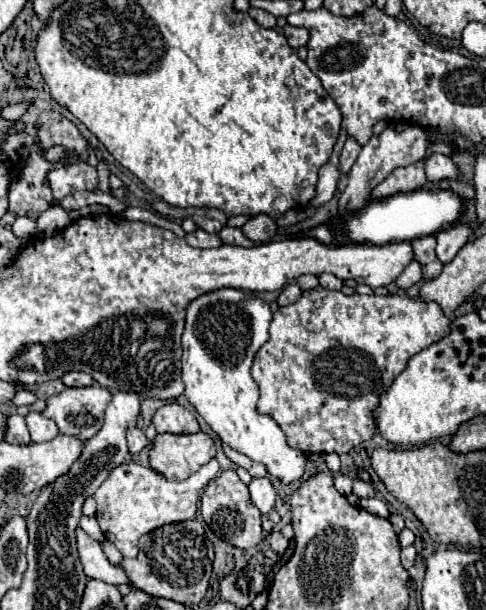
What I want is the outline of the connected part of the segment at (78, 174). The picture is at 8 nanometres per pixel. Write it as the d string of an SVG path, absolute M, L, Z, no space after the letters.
M87 162L67 164L59 170L51 170L47 174L55 200L63 200L67 194L77 190L95 190L97 186L97 170Z

